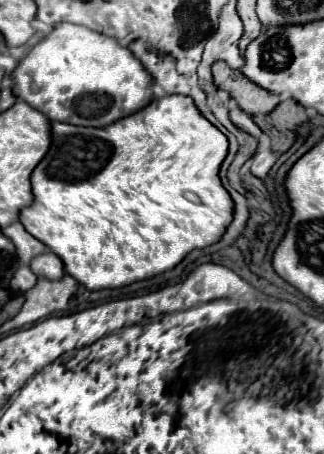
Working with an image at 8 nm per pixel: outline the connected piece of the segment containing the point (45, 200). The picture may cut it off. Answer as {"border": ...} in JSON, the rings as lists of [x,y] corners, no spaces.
{"border":[[[163,96],[163,98],[153,98],[147,108],[137,110],[135,114],[117,120],[115,124],[109,124],[105,128],[83,128],[83,126],[73,126],[73,124],[63,124],[63,122],[51,122],[51,146],[43,160],[35,166],[31,172],[31,192],[33,192],[33,202],[27,208],[19,210],[19,222],[23,228],[43,242],[53,254],[57,254],[63,262],[63,268],[69,276],[73,276],[79,284],[83,284],[87,290],[103,290],[103,288],[119,288],[127,286],[131,282],[161,274],[165,270],[171,270],[175,264],[179,264],[187,252],[193,248],[205,248],[221,238],[225,228],[233,220],[233,202],[227,194],[227,190],[221,186],[221,180],[217,176],[219,166],[227,154],[227,138],[209,122],[205,120],[193,100],[189,96]]]}

